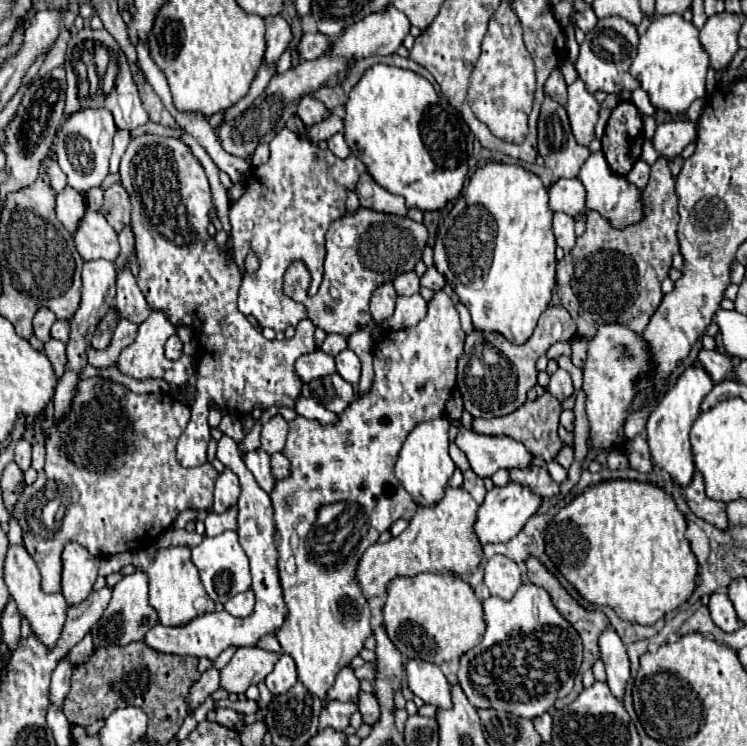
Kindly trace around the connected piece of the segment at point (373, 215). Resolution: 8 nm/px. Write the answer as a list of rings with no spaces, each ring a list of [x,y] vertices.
[[[362,206],[354,214],[346,212],[326,232],[324,280],[318,294],[304,302],[312,324],[326,334],[336,332],[342,336],[350,336],[372,324],[368,302],[374,290],[382,282],[392,282],[400,274],[414,270],[416,262],[422,260],[426,242],[426,226],[406,216],[384,214]]]

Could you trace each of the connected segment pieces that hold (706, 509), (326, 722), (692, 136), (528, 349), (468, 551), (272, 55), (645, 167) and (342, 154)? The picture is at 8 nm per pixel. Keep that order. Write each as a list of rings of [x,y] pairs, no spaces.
[[[698,470],[694,472],[694,480],[690,482],[690,486],[686,486],[686,498],[688,498],[690,510],[698,518],[714,524],[720,530],[728,530],[730,528],[728,516],[726,516],[726,504],[724,502],[716,502],[716,500],[706,496],[704,478],[702,478],[702,474]]]
[[[330,700],[330,704],[326,704],[326,708],[320,714],[320,728],[342,728],[346,730],[346,726],[350,724],[350,716],[356,712],[354,704],[342,704],[338,700]]]
[[[670,120],[662,122],[654,134],[654,148],[666,158],[672,160],[680,156],[684,146],[696,140],[696,122],[692,120]]]
[[[548,306],[530,336],[522,346],[508,342],[498,332],[472,330],[466,336],[464,352],[458,360],[458,388],[464,398],[464,408],[474,418],[506,416],[526,402],[526,392],[536,384],[536,360],[558,342],[570,342],[576,336],[576,324],[564,306]]]
[[[446,488],[444,498],[434,508],[418,506],[408,528],[388,540],[372,544],[358,564],[358,584],[366,598],[384,596],[394,576],[416,576],[420,572],[452,572],[472,574],[480,566],[482,546],[474,534],[478,502],[464,488]]]
[[[268,16],[266,22],[266,64],[276,64],[292,40],[288,22],[282,16]]]
[[[638,160],[632,170],[628,172],[626,176],[632,184],[638,184],[638,188],[644,188],[648,184],[648,178],[650,178],[650,164],[644,162],[644,160]]]
[[[342,132],[334,134],[334,136],[328,140],[328,148],[330,148],[330,152],[332,152],[334,156],[338,156],[338,158],[346,158],[346,156],[350,154],[350,148],[348,148],[348,144],[344,142],[344,134],[342,134]]]

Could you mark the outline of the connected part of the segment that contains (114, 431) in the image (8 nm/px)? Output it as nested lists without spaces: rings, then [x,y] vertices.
[[[88,378],[88,380],[80,380],[72,398],[72,404],[68,408],[68,414],[56,422],[54,416],[48,412],[40,418],[42,424],[42,432],[46,434],[46,464],[42,468],[42,476],[38,476],[36,482],[28,484],[22,494],[18,496],[18,502],[12,510],[12,516],[18,520],[18,524],[22,526],[24,532],[24,546],[28,550],[28,554],[34,558],[34,562],[40,568],[42,574],[42,590],[48,594],[60,592],[60,574],[62,574],[62,562],[60,562],[60,554],[64,550],[64,546],[68,542],[78,542],[82,544],[92,556],[96,558],[104,558],[104,556],[112,556],[118,552],[126,552],[126,550],[146,550],[148,546],[152,546],[160,534],[174,524],[176,516],[186,510],[186,508],[198,508],[198,510],[206,510],[212,508],[212,494],[214,494],[214,482],[218,478],[218,470],[212,464],[202,464],[196,468],[182,468],[176,462],[176,452],[174,452],[174,444],[178,442],[178,436],[182,434],[182,428],[186,428],[190,420],[190,408],[186,404],[182,404],[180,400],[176,400],[172,394],[134,394],[130,392],[126,386],[116,384],[112,380],[106,378]]]

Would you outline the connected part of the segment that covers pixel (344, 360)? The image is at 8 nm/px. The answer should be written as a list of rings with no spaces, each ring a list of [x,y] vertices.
[[[350,348],[342,350],[336,356],[336,368],[338,368],[338,374],[346,382],[350,382],[354,388],[358,386],[358,380],[360,380],[360,360],[358,360],[358,356]]]

